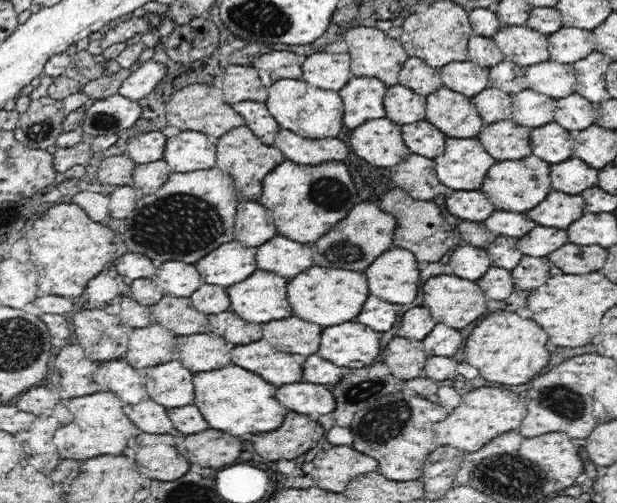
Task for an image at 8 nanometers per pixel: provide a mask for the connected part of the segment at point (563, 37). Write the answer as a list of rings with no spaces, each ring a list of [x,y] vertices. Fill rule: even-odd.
[[[562,27],[548,36],[548,50],[552,60],[573,64],[595,51],[593,31],[576,27]]]

